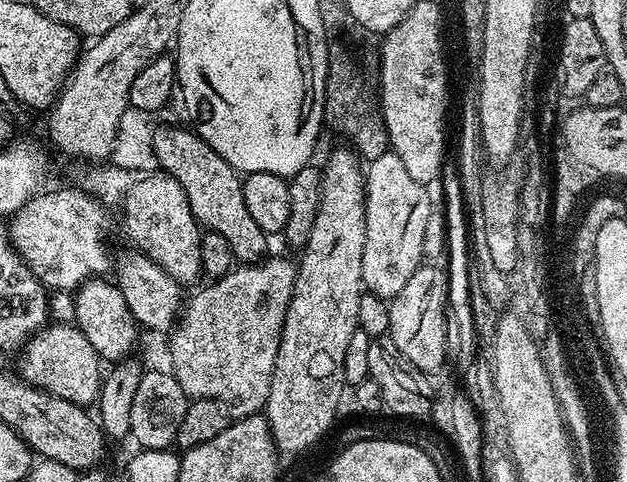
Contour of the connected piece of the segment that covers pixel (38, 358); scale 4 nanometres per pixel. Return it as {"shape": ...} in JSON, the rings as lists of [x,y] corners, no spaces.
{"shape":[[[53,323],[38,329],[29,338],[21,355],[20,376],[36,389],[45,389],[59,399],[67,399],[82,407],[92,406],[101,394],[102,359],[76,324]]]}

